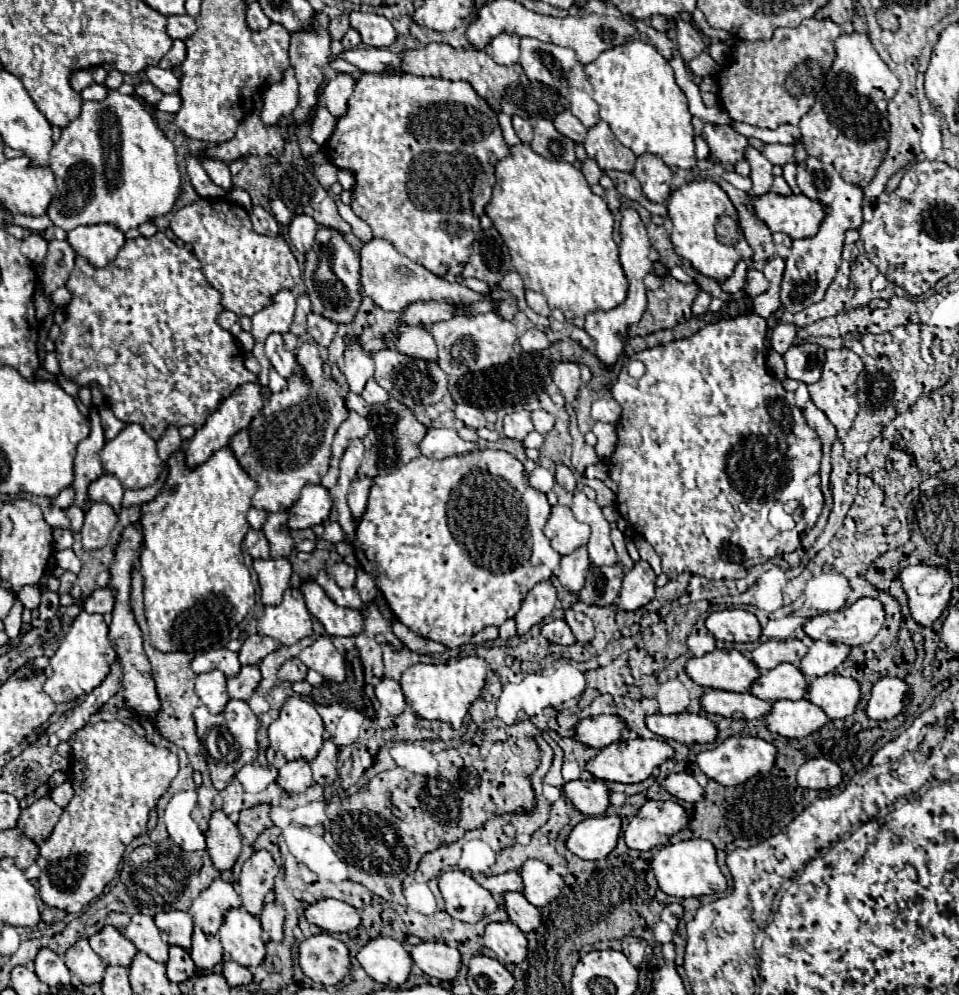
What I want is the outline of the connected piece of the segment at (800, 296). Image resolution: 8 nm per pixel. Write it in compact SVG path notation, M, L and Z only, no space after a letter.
M807 156L797 164L797 184L807 198L819 200L825 204L825 220L821 222L819 232L809 240L793 240L791 254L785 260L785 274L781 282L781 306L787 314L797 314L807 306L823 300L825 290L833 282L837 268L841 264L841 250L845 232L851 228L859 228L863 190L855 184L849 184L841 178L841 174L831 166L823 164L819 158Z

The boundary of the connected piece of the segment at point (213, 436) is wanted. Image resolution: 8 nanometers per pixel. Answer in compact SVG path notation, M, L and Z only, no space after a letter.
M247 382L243 386L239 386L239 390L235 390L229 398L225 398L219 406L219 410L215 410L215 414L211 414L211 418L207 418L207 422L203 424L203 428L199 428L195 432L195 436L187 442L187 466L199 466L203 464L215 450L227 446L231 442L231 438L247 428L251 424L251 420L255 416L259 416L263 408L263 394L261 394L261 384L259 382Z

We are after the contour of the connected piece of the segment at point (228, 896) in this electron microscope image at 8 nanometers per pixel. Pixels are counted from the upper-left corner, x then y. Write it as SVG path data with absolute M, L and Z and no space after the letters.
M215 878L213 884L195 898L189 914L203 928L205 934L217 934L219 926L223 924L223 914L235 906L241 906L241 898L235 892L233 884Z

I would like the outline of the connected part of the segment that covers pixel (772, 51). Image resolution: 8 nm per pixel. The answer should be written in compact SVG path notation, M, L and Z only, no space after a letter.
M809 18L797 28L775 30L771 40L741 40L731 48L729 64L715 76L723 108L735 122L757 128L773 130L781 124L797 126L823 88L823 72L831 68L835 60L833 42L839 34L843 34L843 30L835 22Z

